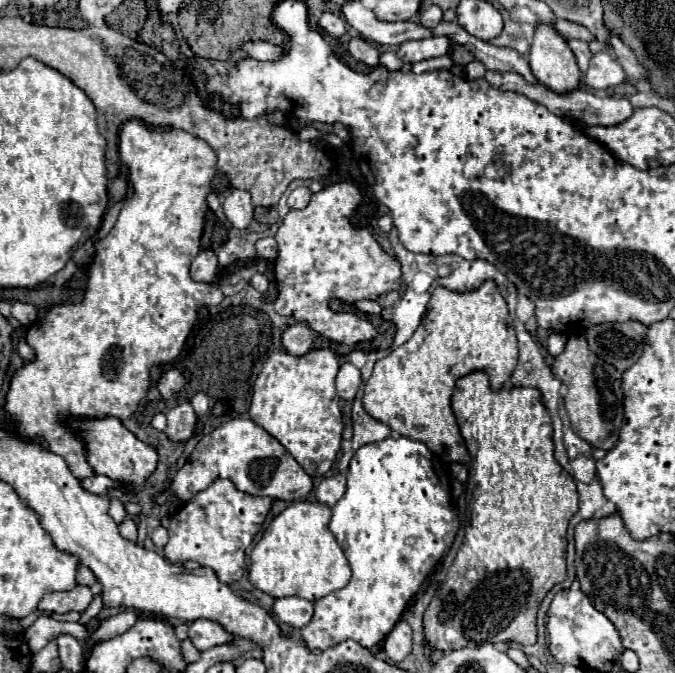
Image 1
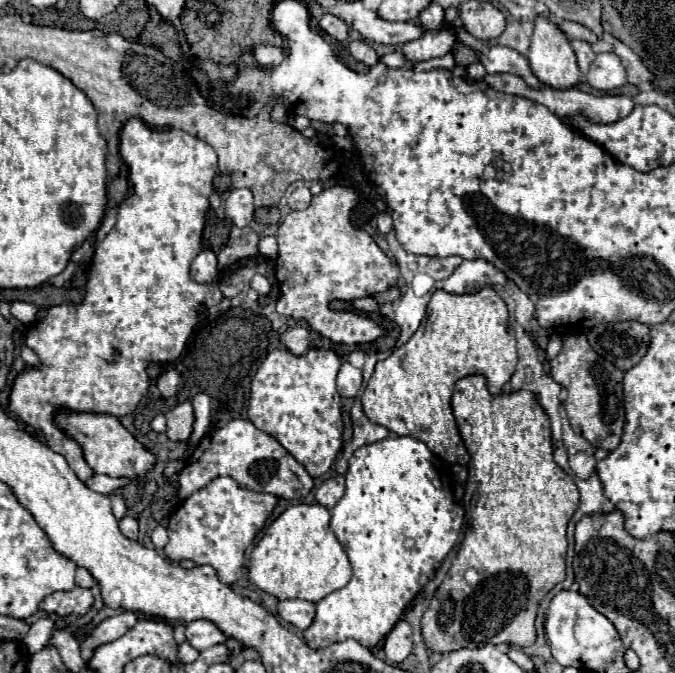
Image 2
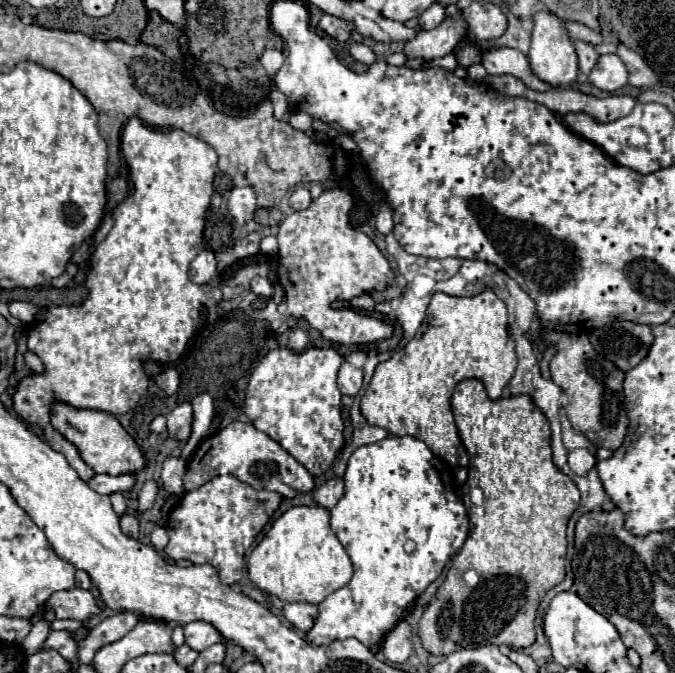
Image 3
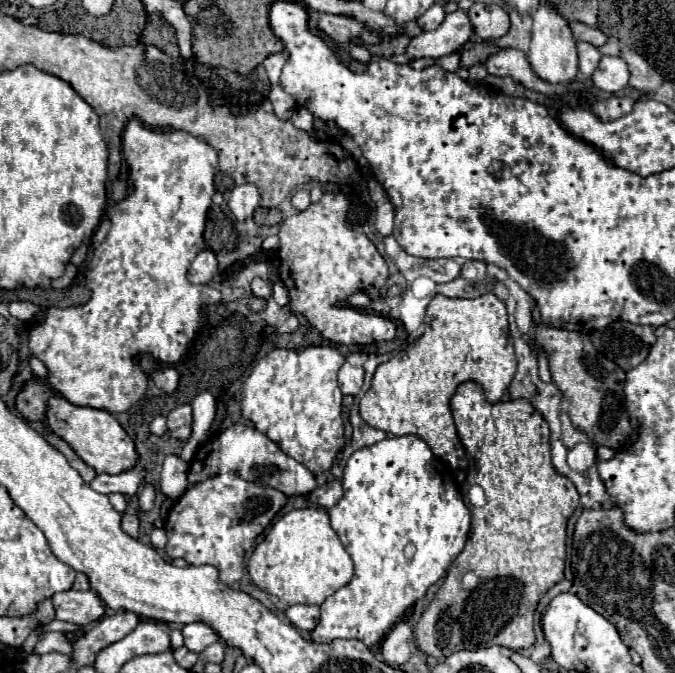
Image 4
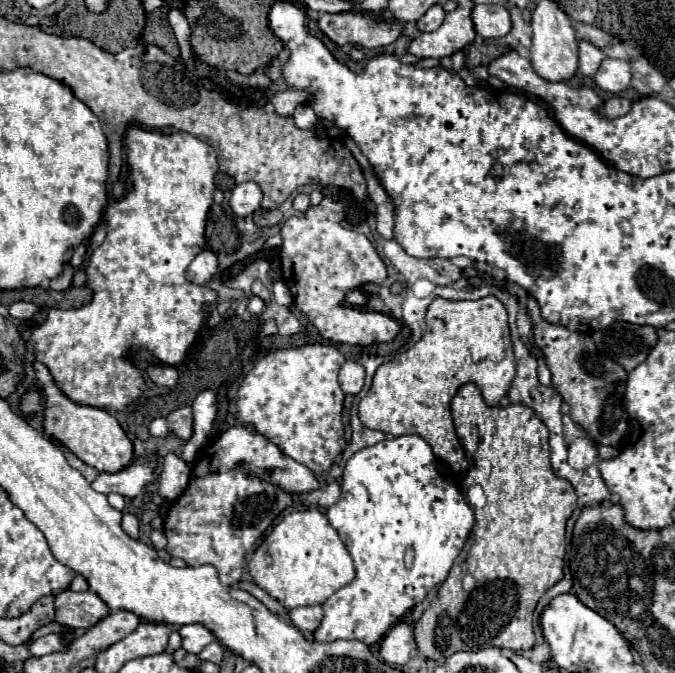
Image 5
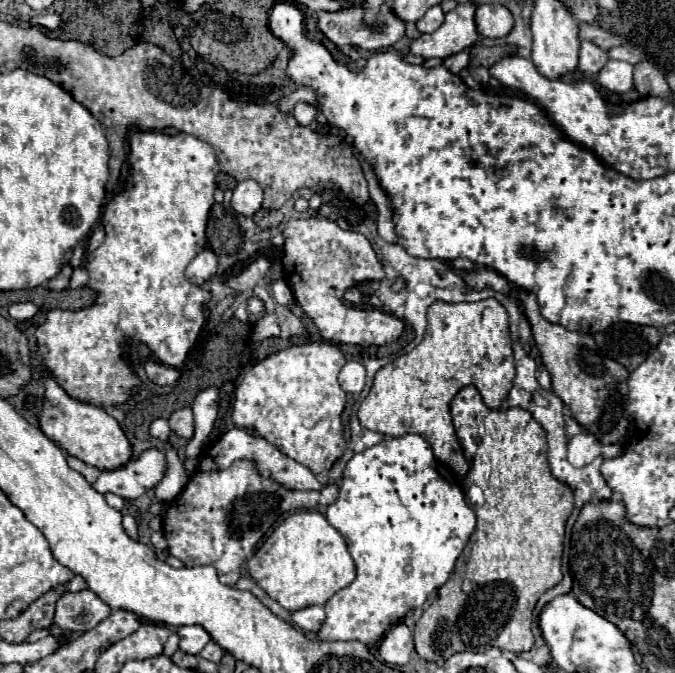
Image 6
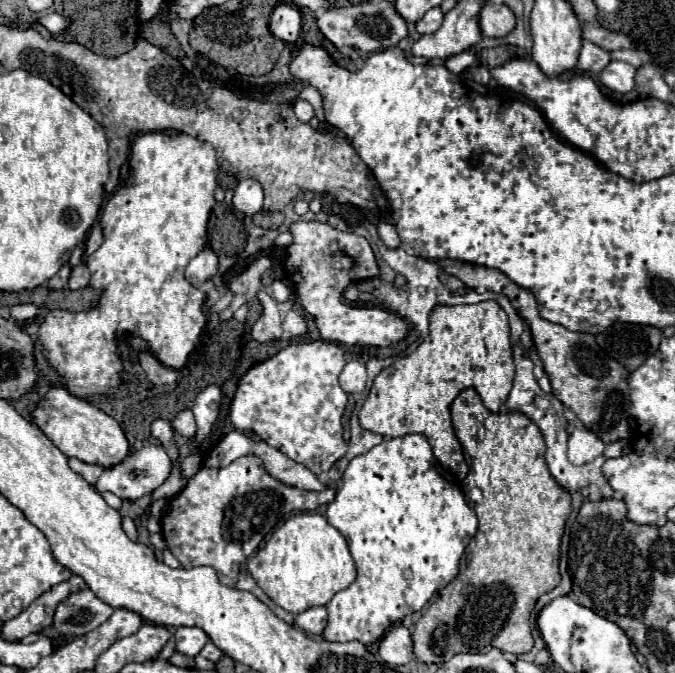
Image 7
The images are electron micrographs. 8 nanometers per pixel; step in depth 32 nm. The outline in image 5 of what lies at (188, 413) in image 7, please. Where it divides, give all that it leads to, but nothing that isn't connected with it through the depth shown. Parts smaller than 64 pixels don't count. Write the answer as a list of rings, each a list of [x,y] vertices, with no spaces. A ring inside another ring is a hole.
[[[182,406],[174,412],[170,412],[168,416],[168,426],[170,430],[178,436],[178,438],[184,438],[188,440],[192,436],[192,408],[190,406]]]

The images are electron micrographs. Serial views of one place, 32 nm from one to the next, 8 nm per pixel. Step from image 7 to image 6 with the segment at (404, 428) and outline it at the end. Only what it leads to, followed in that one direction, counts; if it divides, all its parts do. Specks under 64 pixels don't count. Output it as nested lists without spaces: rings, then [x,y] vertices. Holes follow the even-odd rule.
[[[494,298],[482,302],[436,302],[428,310],[428,330],[424,340],[410,352],[374,376],[372,390],[360,404],[358,418],[368,430],[384,436],[420,434],[432,446],[434,456],[450,466],[456,476],[468,474],[462,446],[456,438],[450,402],[464,386],[476,386],[484,404],[498,410],[508,398],[514,380],[514,358],[508,330],[508,314]]]

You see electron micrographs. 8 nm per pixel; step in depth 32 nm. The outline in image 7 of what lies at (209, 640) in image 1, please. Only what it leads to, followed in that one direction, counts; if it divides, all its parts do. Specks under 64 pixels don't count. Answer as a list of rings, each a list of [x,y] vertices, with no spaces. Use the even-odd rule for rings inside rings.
[[[178,628],[174,632],[174,638],[176,638],[176,652],[186,656],[196,656],[208,642],[208,636],[200,628]]]

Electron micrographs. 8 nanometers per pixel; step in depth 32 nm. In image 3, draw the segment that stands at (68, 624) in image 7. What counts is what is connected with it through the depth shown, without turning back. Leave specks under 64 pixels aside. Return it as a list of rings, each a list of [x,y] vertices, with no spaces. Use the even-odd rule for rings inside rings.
[[[80,588],[66,590],[66,592],[54,592],[48,598],[48,604],[56,612],[56,618],[64,618],[64,620],[88,622],[90,618],[102,612],[94,594],[90,590],[80,590]]]

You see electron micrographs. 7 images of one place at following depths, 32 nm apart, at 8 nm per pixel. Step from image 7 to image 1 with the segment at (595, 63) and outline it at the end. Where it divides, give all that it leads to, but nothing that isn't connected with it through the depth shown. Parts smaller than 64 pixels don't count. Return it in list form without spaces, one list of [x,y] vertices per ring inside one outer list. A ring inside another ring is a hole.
[[[570,40],[568,46],[572,48],[572,52],[574,52],[574,56],[576,56],[578,68],[580,68],[582,72],[586,72],[586,70],[588,70],[588,64],[590,64],[590,60],[592,60],[592,56],[594,56],[594,54],[590,52],[590,48],[588,48],[588,42],[582,42],[582,40]]]

